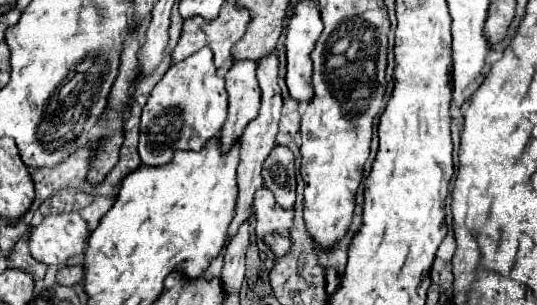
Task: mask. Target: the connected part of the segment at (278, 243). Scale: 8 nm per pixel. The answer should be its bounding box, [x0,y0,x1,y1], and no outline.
[264,234,290,258]

